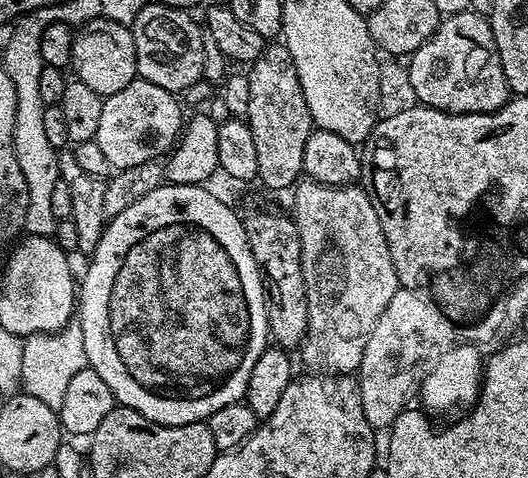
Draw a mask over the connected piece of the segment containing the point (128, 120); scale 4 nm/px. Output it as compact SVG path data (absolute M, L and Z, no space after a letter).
M138 76L126 84L122 92L114 92L104 98L102 117L94 141L116 170L146 164L167 155L176 145L182 129L180 110L181 103L173 91L158 88L158 84L150 84Z

